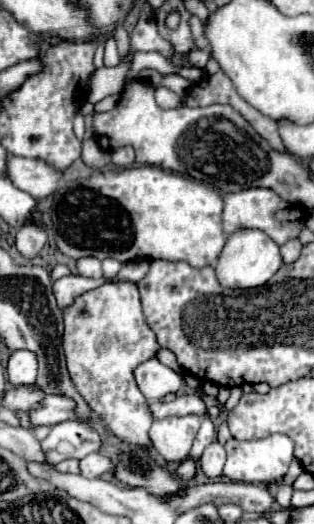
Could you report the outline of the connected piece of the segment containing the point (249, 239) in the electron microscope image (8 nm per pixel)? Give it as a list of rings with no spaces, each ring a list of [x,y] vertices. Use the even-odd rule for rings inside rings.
[[[239,229],[239,233],[231,233],[225,241],[225,247],[217,259],[217,279],[223,287],[231,289],[249,289],[265,285],[271,275],[283,265],[279,255],[279,245],[267,237],[267,233],[259,229]]]

